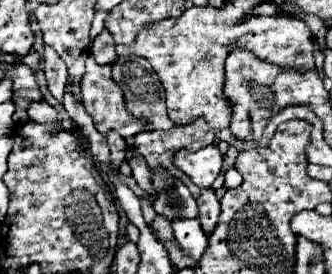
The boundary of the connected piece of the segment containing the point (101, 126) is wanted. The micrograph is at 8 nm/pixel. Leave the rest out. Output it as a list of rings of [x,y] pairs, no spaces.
[[[91,55],[87,57],[87,71],[85,71],[83,79],[81,79],[81,95],[83,95],[85,111],[93,117],[95,129],[99,133],[107,135],[109,131],[117,131],[127,141],[127,145],[135,147],[135,141],[133,141],[135,139],[135,133],[145,131],[147,129],[147,121],[133,117],[125,109],[125,97],[123,97],[123,91],[119,89],[119,85],[115,85],[115,81],[111,77],[111,67],[95,63],[95,59]]]

